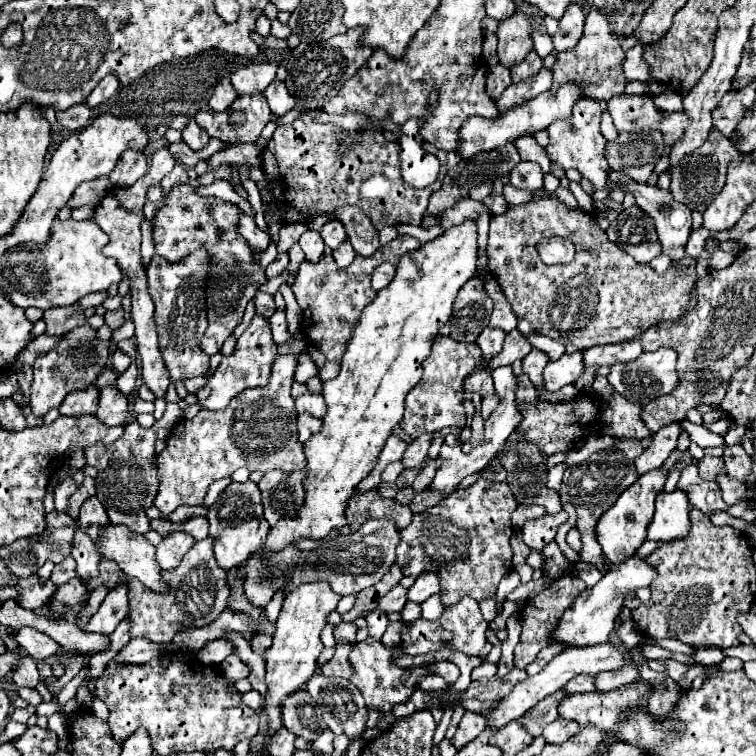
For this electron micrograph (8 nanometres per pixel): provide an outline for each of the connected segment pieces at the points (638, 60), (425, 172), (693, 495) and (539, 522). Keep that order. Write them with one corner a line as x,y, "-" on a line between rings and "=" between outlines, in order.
638,43
635,47
626,52
623,61
623,71
628,81
639,80
649,87
653,94
660,94
664,91
664,84
653,80
650,77
649,66
643,59
644,46
=
408,118
402,124
400,136
400,162
402,162
402,178
406,184
414,188
430,186
438,176
438,158
434,154
426,154
422,150
422,118
=
688,464
682,468
678,488
688,492
688,500
692,506
700,508
706,516
712,516
714,512
728,510
726,502
722,500
722,490
716,480
700,480
698,470
694,464
=
564,510
558,512
558,514
544,514
542,518
528,520
528,524
524,524
524,536
522,536
522,540
532,550
540,550
544,544
548,544
548,542
554,540
558,526
564,524
566,520
568,520
568,514

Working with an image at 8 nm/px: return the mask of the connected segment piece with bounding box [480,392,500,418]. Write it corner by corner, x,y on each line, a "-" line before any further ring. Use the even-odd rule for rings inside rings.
494,392
494,394
490,394
490,396
486,396
486,398
482,398
482,416
484,418
488,418
490,416
490,412
492,410
496,410
496,406
500,404
500,398
498,398
498,394

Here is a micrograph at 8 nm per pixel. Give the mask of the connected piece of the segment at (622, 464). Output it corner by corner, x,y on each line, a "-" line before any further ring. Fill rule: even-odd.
614,438
614,446
602,452
592,454
586,462
576,464
576,466
568,466
564,472
564,480
562,480
562,492
560,498
574,504
576,512
578,512
578,524
576,528
582,532
582,550
580,550
580,560
594,564
598,570
604,570
604,554
600,550
600,544
596,540
596,524
600,520
600,516
612,508
612,504
616,502
616,498
630,486
634,484
636,472
632,470
632,462
636,456
640,456
644,452
642,448
642,440
638,438

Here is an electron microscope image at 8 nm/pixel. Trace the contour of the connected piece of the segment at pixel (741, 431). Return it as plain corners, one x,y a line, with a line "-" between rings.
733,423
724,436
726,446
738,444
740,439
745,434
746,427

